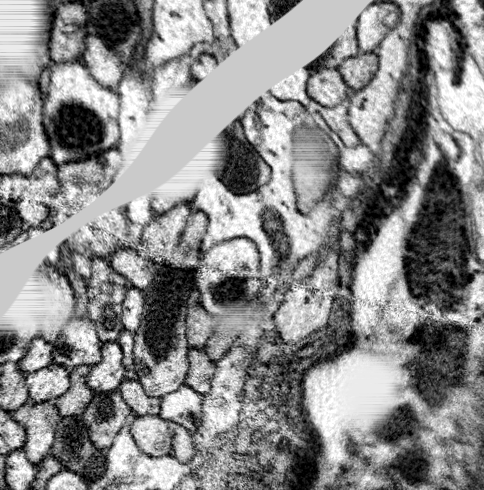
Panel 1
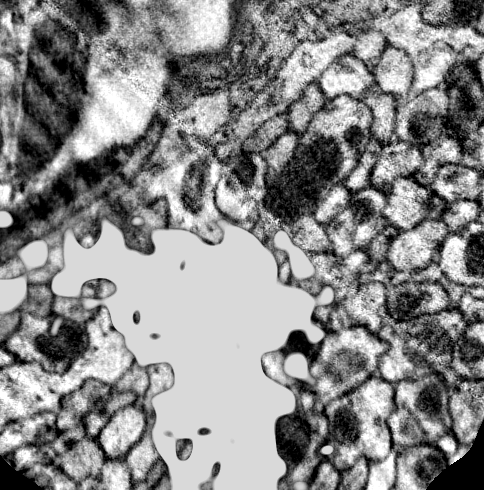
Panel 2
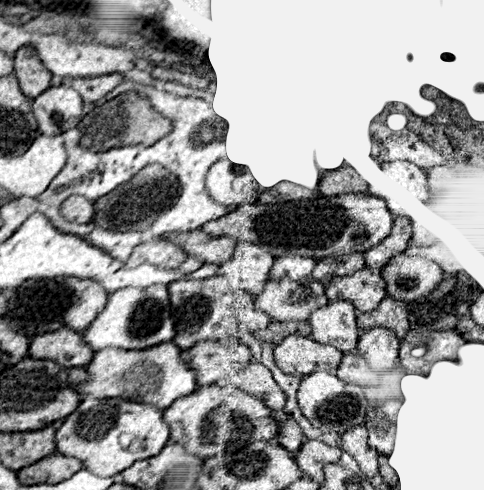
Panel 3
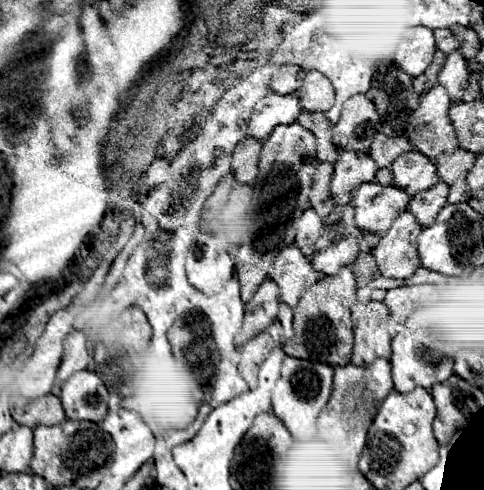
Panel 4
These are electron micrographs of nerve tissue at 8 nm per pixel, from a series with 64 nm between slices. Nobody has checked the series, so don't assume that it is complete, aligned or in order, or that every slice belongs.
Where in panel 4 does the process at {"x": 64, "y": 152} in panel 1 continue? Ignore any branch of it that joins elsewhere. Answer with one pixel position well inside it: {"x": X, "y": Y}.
{"x": 301, "y": 394}

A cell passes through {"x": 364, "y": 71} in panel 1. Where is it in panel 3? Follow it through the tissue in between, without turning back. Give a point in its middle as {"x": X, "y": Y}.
{"x": 34, "y": 79}

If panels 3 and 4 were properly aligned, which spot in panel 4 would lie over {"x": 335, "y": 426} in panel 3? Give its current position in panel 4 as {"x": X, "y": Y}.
{"x": 478, "y": 246}

